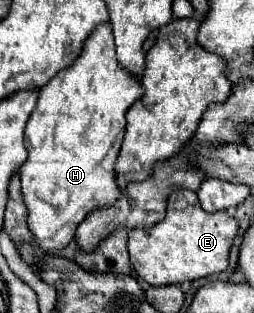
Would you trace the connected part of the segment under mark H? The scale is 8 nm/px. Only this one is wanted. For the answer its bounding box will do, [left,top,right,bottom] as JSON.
[18,23,142,267]

